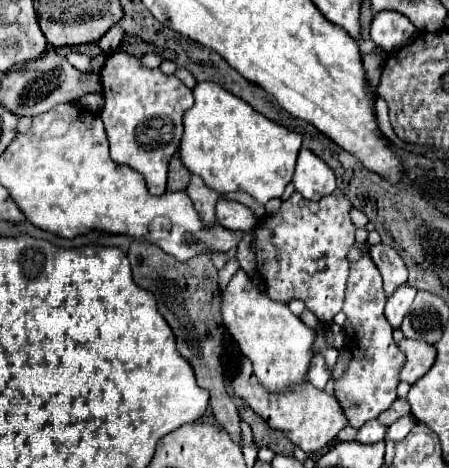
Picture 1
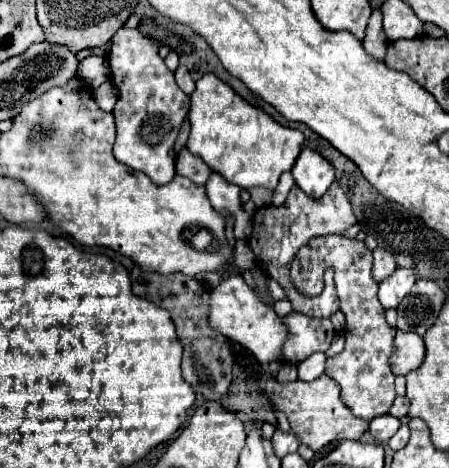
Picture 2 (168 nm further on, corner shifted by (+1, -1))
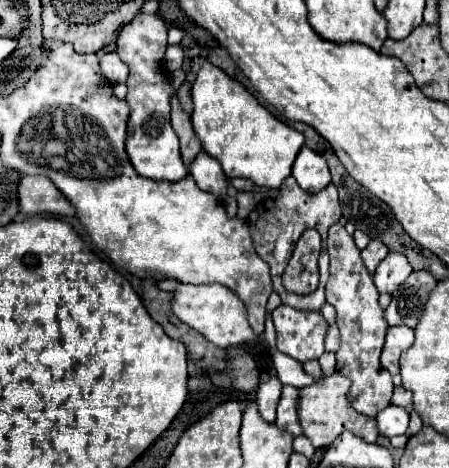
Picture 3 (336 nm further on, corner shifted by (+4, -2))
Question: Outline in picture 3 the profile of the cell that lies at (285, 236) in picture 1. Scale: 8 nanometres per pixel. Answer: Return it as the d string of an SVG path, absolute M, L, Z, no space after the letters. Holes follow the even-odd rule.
M286 177L284 183L280 185L280 193L276 199L264 199L256 205L256 209L248 215L248 223L250 223L250 231L256 231L254 237L254 245L258 255L270 265L270 273L272 273L272 283L274 283L274 291L282 297L284 303L288 303L290 307L296 309L310 309L310 311L318 311L322 307L324 299L324 287L326 287L326 279L320 279L320 285L314 293L308 295L296 295L296 293L288 293L282 285L282 273L290 261L290 255L294 251L296 241L300 239L300 235L306 229L316 229L322 237L326 237L328 227L334 225L338 219L342 217L342 207L338 201L338 191L336 185L330 183L324 191L320 193L306 193L298 187L298 183L294 181L294 177Z

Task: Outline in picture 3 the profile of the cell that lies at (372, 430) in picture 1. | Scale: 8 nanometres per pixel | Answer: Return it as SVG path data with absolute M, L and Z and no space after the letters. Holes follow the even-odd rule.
M388 405L386 409L382 409L382 411L378 413L376 421L378 421L380 435L384 435L384 437L394 437L394 435L404 435L404 433L406 433L410 415L408 415L408 411L404 411L404 407Z

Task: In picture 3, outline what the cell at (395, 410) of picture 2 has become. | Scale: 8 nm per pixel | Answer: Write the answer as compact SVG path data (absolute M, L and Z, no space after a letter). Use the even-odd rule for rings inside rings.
M396 387L392 403L404 407L406 411L412 411L412 393L408 389L404 389L404 387Z

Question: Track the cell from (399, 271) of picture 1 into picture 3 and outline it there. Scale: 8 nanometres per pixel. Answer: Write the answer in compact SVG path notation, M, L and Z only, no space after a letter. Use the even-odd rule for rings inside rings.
M372 239L368 243L368 247L362 251L362 259L364 265L368 267L370 273L374 273L374 269L378 267L378 263L388 255L388 247L384 247L384 243L380 239Z

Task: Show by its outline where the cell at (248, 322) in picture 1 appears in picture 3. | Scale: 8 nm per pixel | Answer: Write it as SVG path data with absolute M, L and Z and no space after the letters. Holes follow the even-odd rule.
M178 285L174 289L172 299L174 315L202 333L216 347L232 347L242 343L252 343L256 339L254 331L250 331L250 323L246 319L246 309L240 299L222 285Z

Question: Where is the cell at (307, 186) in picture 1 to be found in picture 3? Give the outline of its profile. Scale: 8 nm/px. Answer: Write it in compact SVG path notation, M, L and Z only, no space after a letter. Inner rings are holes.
M302 147L294 165L292 165L292 177L296 183L308 191L318 193L330 183L330 171L324 157L320 157L316 151Z

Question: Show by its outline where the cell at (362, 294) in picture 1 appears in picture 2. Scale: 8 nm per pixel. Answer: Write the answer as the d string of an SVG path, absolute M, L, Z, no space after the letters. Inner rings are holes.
M345 248L339 250L345 258L331 260L335 266L335 286L341 300L341 312L345 314L345 348L341 354L327 358L325 374L341 386L341 400L363 420L387 414L395 400L395 376L389 368L389 358L395 350L395 330L385 322L385 310L377 300L377 282L371 274L373 256L369 248Z

